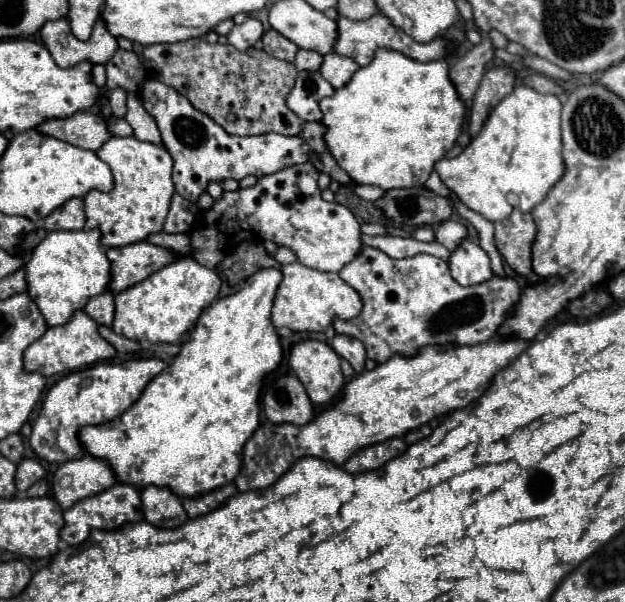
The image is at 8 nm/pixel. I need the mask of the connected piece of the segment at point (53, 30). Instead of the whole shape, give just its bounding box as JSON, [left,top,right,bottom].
[40,17,118,69]

